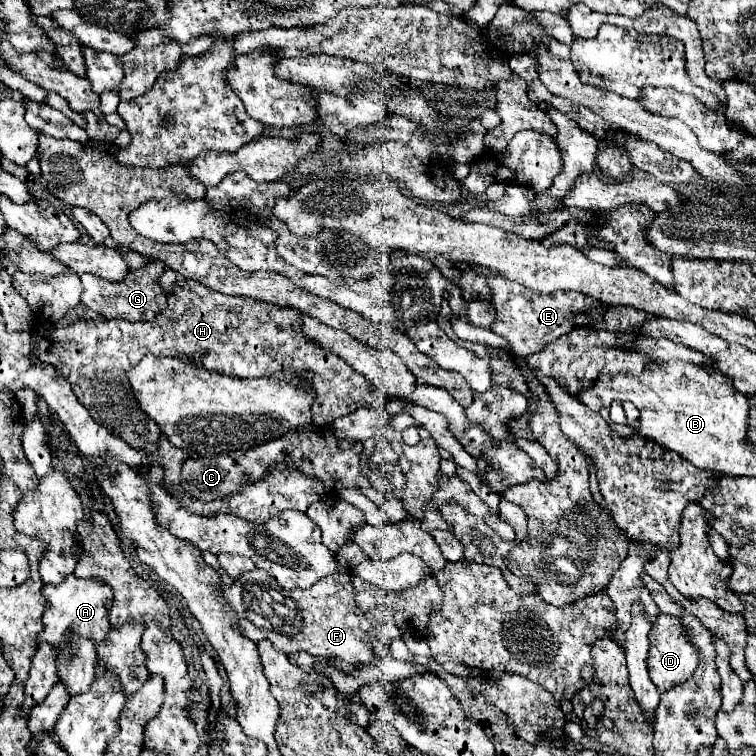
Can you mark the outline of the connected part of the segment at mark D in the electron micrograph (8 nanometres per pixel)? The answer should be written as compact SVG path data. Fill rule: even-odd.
M660 615L658 621L652 625L648 669L650 669L652 683L658 687L660 693L672 689L678 683L684 683L692 675L692 671L698 667L698 651L692 645L686 631L688 631L686 625L674 615Z

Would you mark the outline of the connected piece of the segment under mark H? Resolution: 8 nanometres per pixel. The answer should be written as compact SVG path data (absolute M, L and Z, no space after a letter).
M178 279L168 295L168 305L152 323L128 323L124 319L104 321L78 321L68 327L32 331L34 349L44 363L54 365L66 377L78 401L92 409L90 415L96 423L104 425L116 437L124 439L130 447L148 455L156 453L158 437L162 435L156 421L152 421L140 405L136 405L134 391L126 383L126 371L140 363L148 353L163 357L196 359L212 371L236 377L272 377L276 371L312 369L316 407L314 425L328 427L334 419L356 411L358 407L380 409L388 397L374 389L366 379L356 373L344 359L332 351L324 351L314 339L302 331L300 309L290 305L274 305L248 297L228 297L208 289L194 279Z

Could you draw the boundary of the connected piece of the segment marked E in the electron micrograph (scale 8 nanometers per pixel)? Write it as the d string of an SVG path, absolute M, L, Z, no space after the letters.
M490 275L488 287L492 287L492 299L498 311L496 321L492 323L492 331L506 337L514 353L520 357L542 351L548 343L552 343L552 339L558 339L576 327L583 327L583 323L602 321L608 310L606 303L578 291L554 291L550 295L538 295L516 281L504 279L502 275Z

